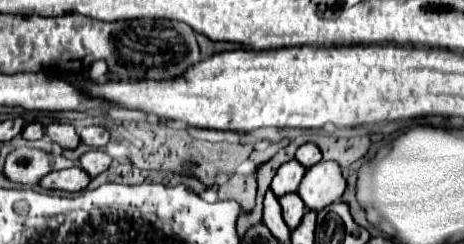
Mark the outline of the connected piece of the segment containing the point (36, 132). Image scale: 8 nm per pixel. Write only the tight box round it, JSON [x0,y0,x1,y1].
[22,121,44,141]

